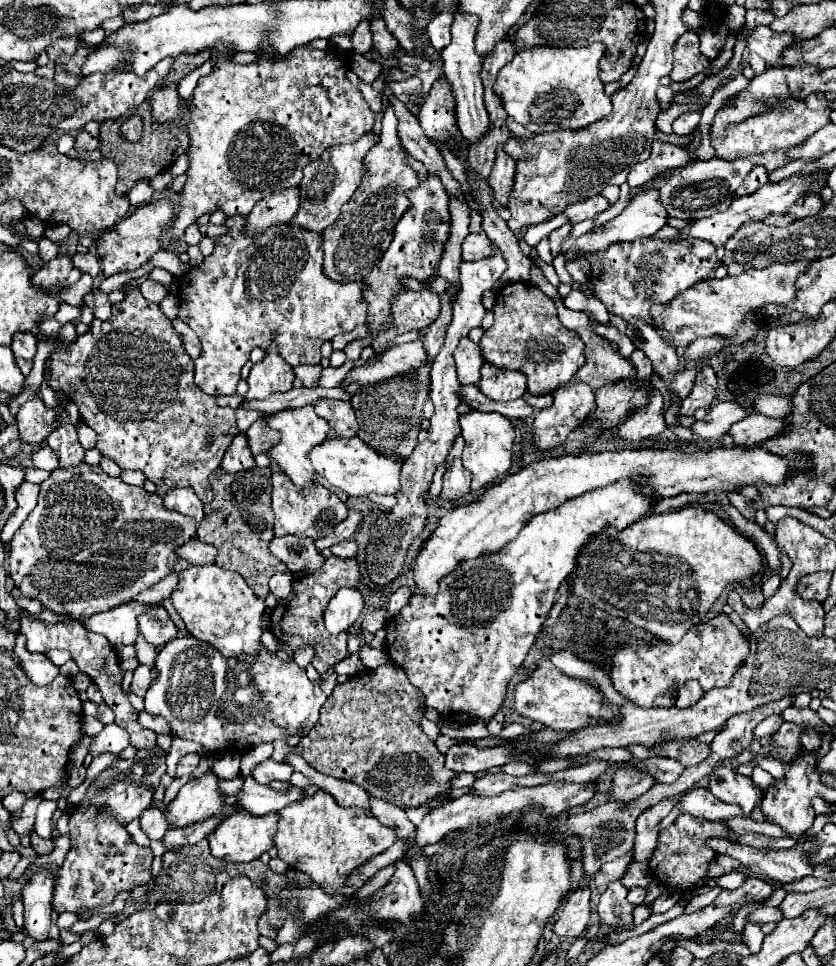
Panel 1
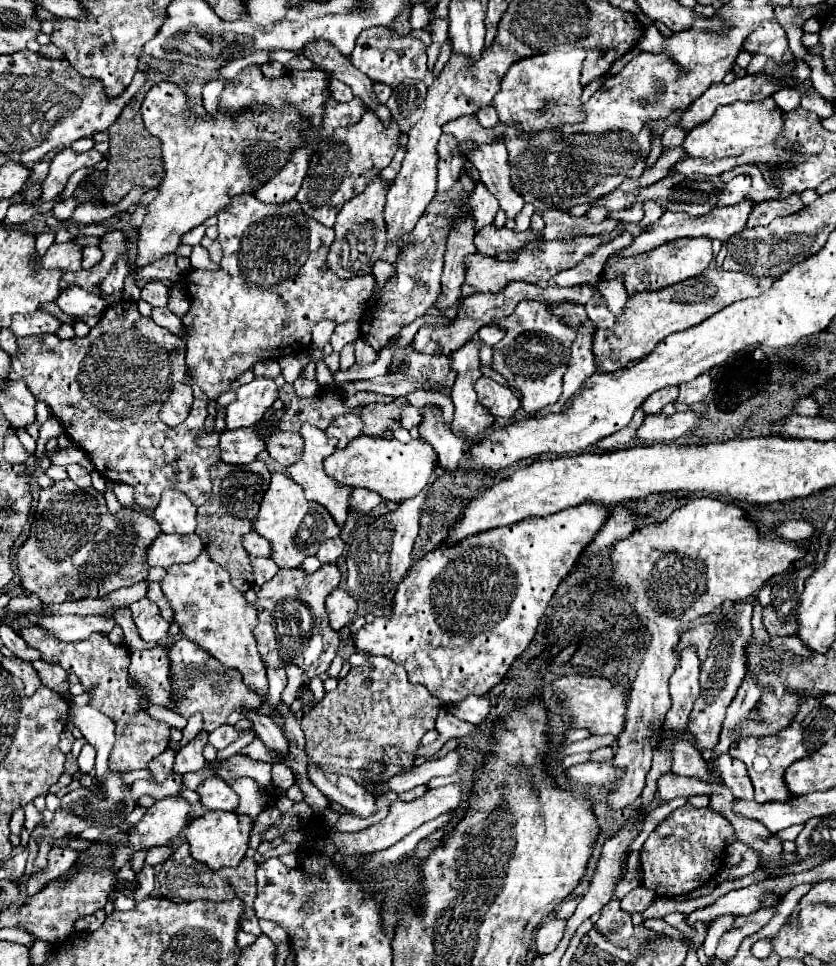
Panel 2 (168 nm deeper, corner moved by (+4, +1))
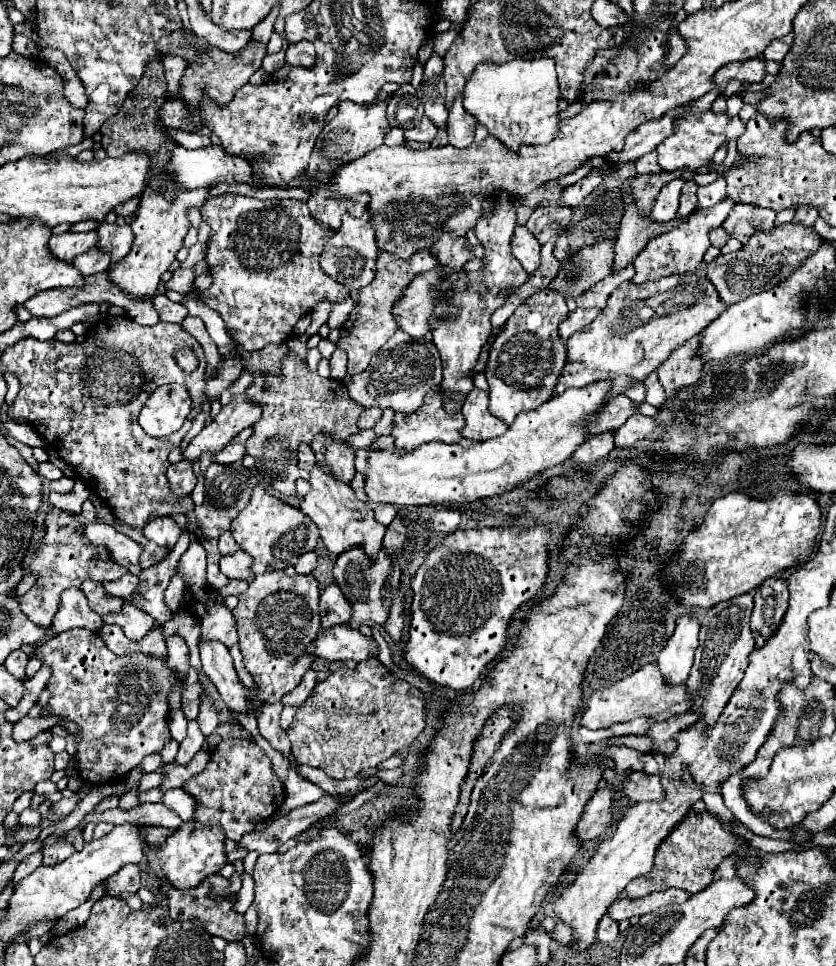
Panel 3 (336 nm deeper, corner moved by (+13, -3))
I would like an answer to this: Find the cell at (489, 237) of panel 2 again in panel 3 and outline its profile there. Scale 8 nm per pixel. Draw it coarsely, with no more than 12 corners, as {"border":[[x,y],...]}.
{"border":[[517,226],[513,256],[533,274],[539,268],[541,244],[527,230]]}

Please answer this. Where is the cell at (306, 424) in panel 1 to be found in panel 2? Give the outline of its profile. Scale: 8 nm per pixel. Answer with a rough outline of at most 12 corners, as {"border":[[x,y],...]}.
{"border":[[302,426],[304,450],[288,466],[308,500],[322,504],[338,526],[352,490],[322,470],[336,450],[326,432]]}

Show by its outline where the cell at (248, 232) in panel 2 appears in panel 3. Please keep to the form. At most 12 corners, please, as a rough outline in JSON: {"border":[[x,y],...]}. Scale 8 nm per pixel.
{"border":[[221,194],[199,298],[243,350],[349,290],[301,200]]}

